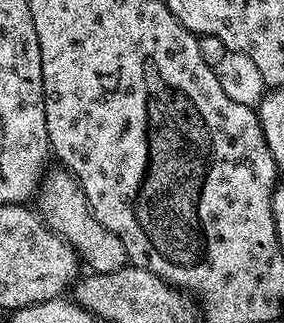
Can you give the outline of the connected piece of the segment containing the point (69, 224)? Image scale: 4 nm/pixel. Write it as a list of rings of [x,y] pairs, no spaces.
[[[50,168],[45,171],[36,195],[37,213],[42,215],[48,229],[60,235],[77,252],[79,259],[85,265],[86,262],[90,265],[87,267],[95,274],[116,272],[121,266],[127,265],[128,259],[124,244],[120,244],[120,236],[112,236],[108,228],[98,223],[74,175],[65,168],[57,169]]]

